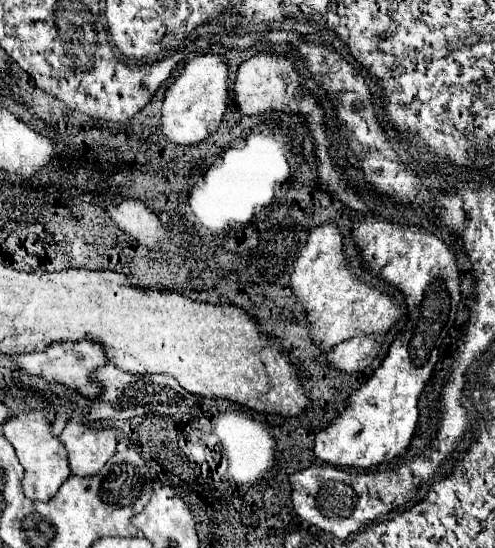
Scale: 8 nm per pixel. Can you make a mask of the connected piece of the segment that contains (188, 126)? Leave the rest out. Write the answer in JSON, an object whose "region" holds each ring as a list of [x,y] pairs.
{"region":[[[202,53],[190,59],[178,79],[168,87],[162,105],[162,133],[180,145],[202,143],[220,125],[230,103],[230,79],[226,57],[220,53]]]}

